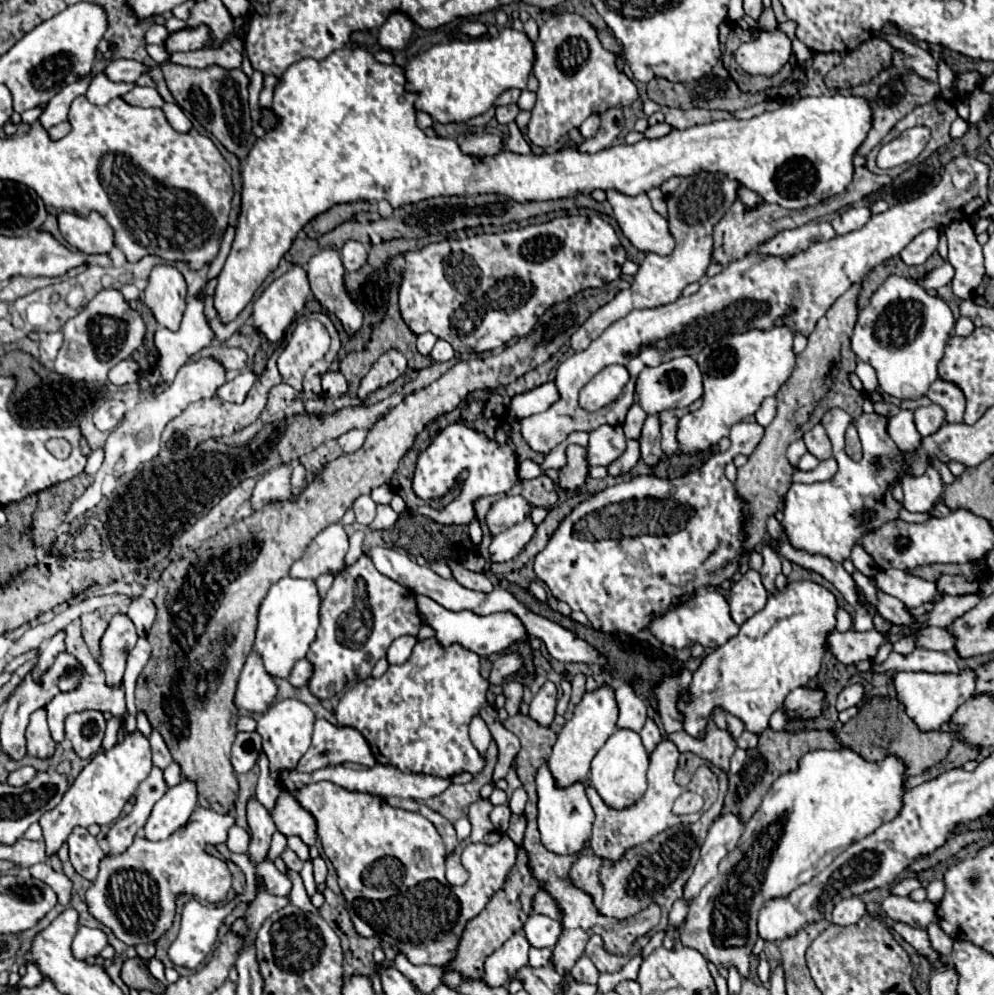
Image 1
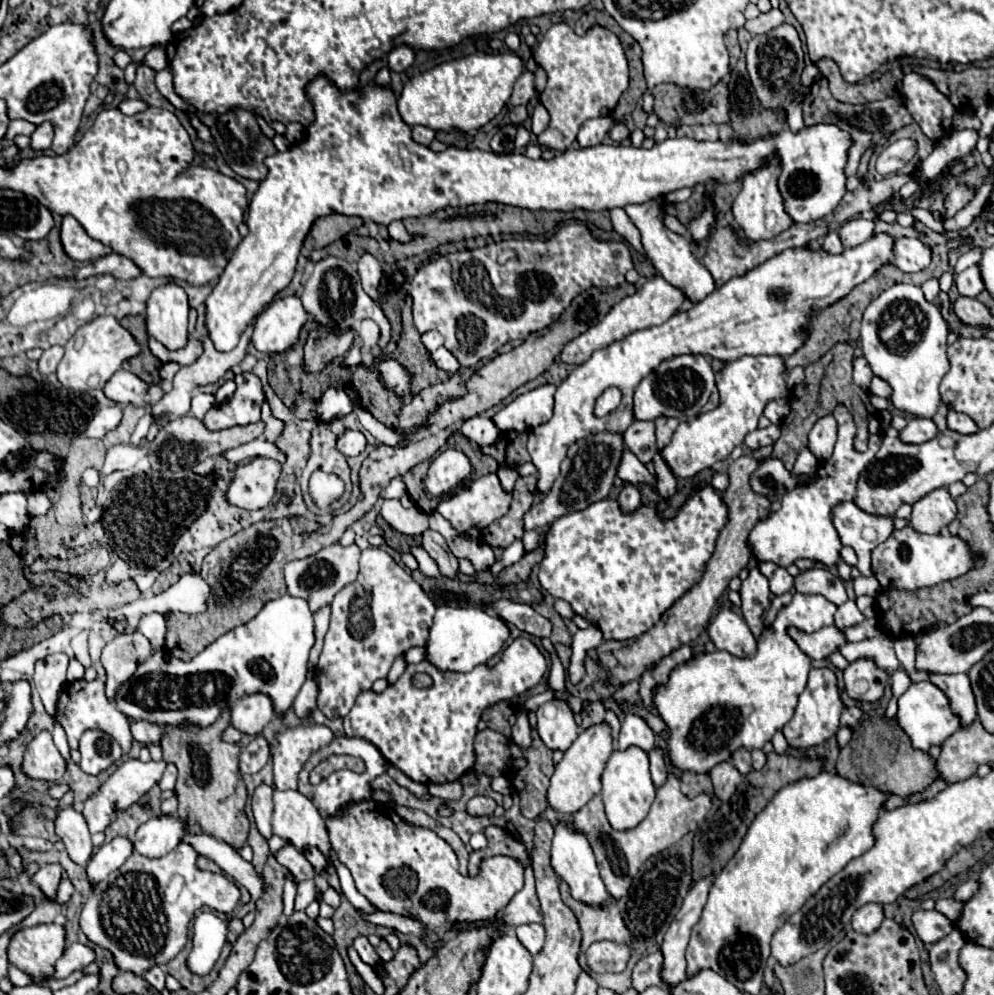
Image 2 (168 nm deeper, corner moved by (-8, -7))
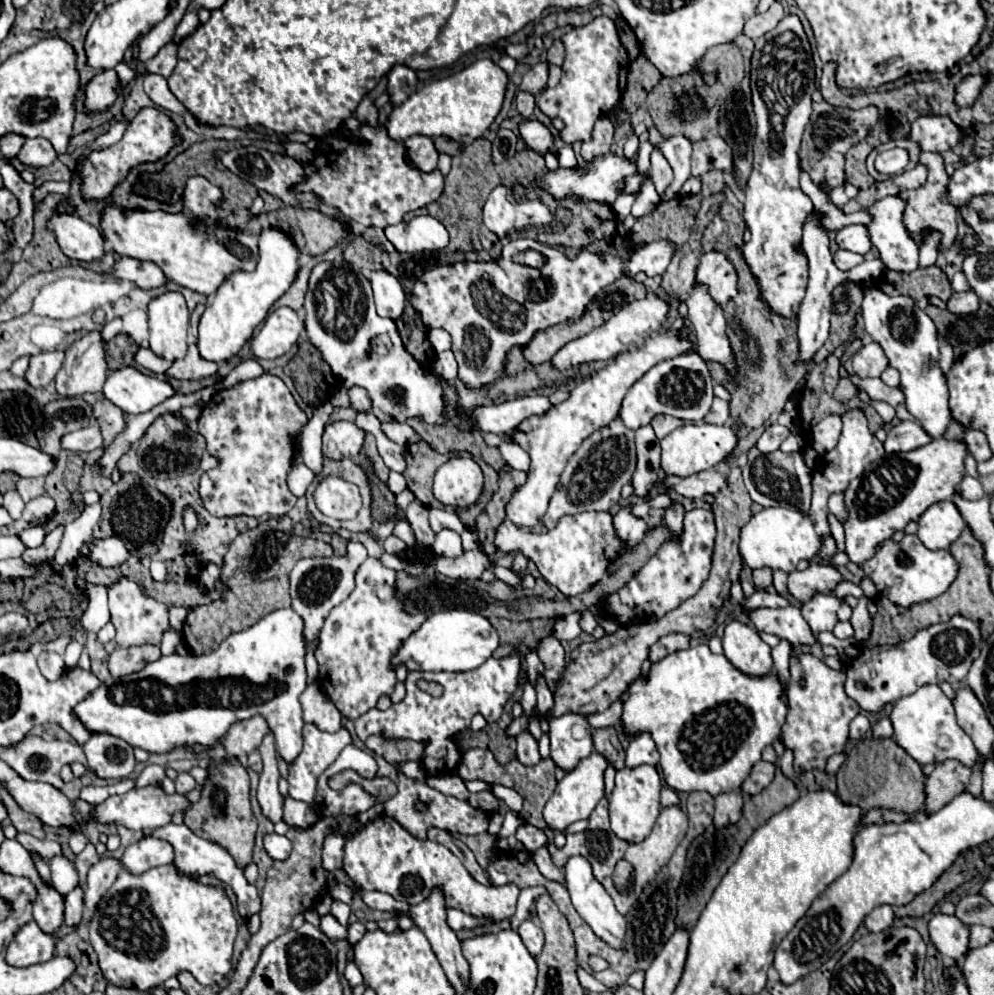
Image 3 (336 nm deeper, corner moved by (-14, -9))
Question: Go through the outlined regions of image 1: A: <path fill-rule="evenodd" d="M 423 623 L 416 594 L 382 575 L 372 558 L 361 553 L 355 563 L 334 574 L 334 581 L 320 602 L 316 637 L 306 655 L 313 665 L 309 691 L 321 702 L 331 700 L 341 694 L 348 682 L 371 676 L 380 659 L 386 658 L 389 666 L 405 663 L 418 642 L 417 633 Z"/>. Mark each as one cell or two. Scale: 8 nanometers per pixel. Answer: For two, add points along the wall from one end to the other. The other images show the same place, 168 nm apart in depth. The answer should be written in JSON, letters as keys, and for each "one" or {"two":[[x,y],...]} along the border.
{"A":{"two":[[416,636],[398,636],[386,648],[386,657]]}}

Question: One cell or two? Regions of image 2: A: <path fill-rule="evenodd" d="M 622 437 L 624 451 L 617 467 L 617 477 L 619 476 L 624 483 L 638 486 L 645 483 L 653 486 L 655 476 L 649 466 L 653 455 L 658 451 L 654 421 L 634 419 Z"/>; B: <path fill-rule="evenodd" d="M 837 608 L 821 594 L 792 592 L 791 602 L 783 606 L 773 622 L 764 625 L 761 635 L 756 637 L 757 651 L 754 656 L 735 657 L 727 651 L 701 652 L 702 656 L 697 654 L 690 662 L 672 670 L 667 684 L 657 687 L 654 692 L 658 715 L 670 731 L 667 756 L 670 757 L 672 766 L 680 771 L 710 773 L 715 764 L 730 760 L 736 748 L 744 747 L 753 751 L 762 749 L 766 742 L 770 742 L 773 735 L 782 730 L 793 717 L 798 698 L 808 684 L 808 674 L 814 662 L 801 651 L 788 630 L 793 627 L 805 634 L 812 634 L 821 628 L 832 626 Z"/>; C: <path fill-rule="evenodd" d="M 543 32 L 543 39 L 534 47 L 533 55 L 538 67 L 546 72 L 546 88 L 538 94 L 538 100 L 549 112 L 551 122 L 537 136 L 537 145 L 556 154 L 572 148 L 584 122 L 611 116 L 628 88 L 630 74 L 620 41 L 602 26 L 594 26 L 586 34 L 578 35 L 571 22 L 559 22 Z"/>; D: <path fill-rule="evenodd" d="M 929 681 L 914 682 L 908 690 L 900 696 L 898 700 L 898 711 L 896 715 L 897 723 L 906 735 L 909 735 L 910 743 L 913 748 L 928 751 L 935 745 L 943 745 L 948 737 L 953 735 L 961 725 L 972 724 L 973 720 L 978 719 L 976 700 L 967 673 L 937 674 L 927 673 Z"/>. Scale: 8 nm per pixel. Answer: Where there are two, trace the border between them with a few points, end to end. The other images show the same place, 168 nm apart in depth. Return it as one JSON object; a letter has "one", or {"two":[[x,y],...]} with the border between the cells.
{"A":{"two":[[624,447],[643,464],[648,466]]},"B":"one","C":"one","D":{"two":[[927,681],[934,683],[942,691],[949,701],[950,709],[962,724]]}}

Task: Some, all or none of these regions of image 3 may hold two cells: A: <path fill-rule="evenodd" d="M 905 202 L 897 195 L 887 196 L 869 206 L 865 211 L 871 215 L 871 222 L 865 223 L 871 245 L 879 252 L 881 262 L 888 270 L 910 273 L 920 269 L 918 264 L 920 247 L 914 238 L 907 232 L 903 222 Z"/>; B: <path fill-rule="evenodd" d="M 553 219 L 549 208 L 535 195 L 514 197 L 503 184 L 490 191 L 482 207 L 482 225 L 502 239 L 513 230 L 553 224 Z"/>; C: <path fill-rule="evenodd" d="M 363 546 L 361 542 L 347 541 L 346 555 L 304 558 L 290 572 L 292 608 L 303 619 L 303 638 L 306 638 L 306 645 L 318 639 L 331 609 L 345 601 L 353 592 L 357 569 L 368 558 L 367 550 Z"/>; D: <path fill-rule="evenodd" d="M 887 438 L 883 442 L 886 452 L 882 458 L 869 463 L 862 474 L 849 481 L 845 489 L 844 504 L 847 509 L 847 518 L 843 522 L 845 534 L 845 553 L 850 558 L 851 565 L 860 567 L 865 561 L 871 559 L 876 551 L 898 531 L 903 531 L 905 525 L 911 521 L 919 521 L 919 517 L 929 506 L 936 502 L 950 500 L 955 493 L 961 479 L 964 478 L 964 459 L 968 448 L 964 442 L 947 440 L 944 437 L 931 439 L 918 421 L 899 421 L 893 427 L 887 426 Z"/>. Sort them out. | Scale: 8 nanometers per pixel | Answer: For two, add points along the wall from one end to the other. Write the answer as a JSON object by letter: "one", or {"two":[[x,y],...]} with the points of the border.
{"A":"one","B":"one","C":"one","D":{"two":[[932,441],[928,441],[908,451],[886,453]]}}

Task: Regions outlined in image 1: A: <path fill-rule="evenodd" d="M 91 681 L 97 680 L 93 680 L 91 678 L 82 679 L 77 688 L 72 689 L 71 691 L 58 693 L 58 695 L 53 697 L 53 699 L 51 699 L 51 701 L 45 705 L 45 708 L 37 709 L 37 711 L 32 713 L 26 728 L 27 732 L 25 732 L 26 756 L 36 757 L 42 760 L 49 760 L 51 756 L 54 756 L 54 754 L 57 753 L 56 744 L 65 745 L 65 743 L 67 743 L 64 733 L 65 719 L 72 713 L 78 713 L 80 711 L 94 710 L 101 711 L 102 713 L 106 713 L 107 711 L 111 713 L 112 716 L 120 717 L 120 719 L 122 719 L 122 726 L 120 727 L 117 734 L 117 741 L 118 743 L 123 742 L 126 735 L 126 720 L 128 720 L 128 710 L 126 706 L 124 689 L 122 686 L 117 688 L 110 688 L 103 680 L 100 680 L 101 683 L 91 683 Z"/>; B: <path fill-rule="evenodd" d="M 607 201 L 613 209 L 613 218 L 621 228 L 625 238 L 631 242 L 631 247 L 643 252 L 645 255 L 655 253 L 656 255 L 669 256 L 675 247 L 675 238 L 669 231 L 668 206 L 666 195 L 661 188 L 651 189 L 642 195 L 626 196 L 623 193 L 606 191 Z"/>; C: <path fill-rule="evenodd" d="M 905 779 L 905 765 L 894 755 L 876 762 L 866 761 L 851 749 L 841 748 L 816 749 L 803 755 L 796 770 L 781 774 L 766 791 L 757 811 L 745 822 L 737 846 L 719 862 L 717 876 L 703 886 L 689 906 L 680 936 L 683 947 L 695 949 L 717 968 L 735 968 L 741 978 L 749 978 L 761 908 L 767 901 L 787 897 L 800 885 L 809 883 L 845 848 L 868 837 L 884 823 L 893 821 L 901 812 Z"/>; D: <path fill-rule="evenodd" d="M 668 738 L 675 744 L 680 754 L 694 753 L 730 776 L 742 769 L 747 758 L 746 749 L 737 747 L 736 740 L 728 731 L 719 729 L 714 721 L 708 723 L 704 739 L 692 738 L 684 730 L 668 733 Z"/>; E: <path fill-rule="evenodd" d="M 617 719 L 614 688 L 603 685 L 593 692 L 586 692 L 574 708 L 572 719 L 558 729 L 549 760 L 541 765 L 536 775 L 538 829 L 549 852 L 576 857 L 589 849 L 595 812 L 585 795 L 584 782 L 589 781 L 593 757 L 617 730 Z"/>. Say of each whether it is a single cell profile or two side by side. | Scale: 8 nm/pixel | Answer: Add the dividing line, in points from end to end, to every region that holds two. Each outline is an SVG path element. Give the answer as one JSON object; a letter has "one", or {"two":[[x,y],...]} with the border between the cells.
{"A":{"two":[[45,708],[49,732],[56,743]]},"B":{"two":[[646,194],[651,205],[667,218]]},"C":"one","D":{"two":[[737,747],[731,755],[728,772]]},"E":{"two":[[546,763],[554,783],[560,788],[565,788],[579,781],[583,783]]}}

